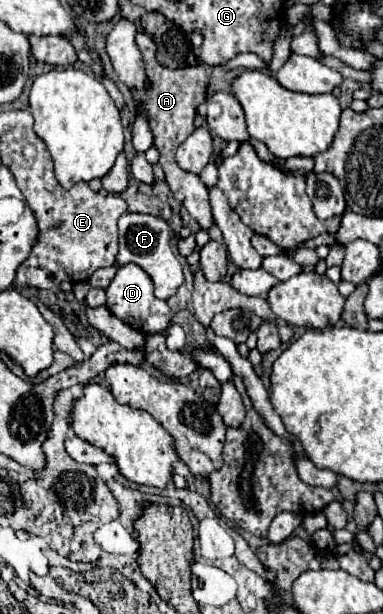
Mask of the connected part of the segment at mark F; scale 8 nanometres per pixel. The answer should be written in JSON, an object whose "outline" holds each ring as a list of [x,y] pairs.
{"outline":[[[125,213],[119,221],[119,255],[117,263],[137,263],[153,281],[155,297],[167,301],[173,297],[183,283],[183,265],[171,251],[171,227],[161,217],[141,215],[141,213]]]}

